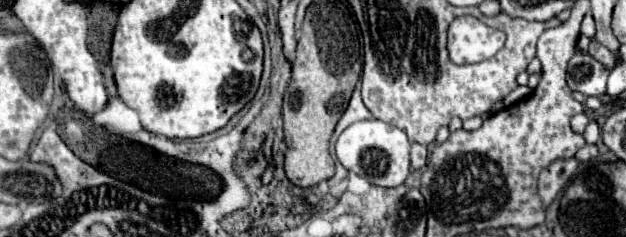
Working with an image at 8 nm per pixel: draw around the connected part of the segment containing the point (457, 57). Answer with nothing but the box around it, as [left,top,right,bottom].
[448,17,500,65]

